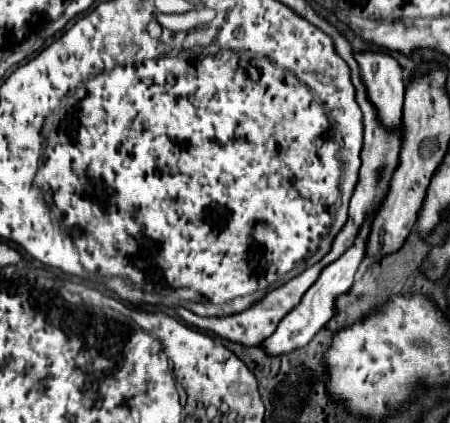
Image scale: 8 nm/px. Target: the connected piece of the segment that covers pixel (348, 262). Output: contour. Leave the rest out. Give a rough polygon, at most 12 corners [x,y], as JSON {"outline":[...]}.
{"outline":[[367,220],[339,260],[261,344],[267,356],[303,348],[351,288],[371,230]]}

